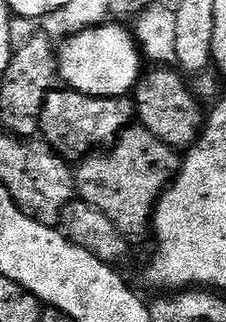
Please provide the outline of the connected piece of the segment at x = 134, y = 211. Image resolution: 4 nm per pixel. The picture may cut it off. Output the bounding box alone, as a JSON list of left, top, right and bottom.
[74,125,182,237]

